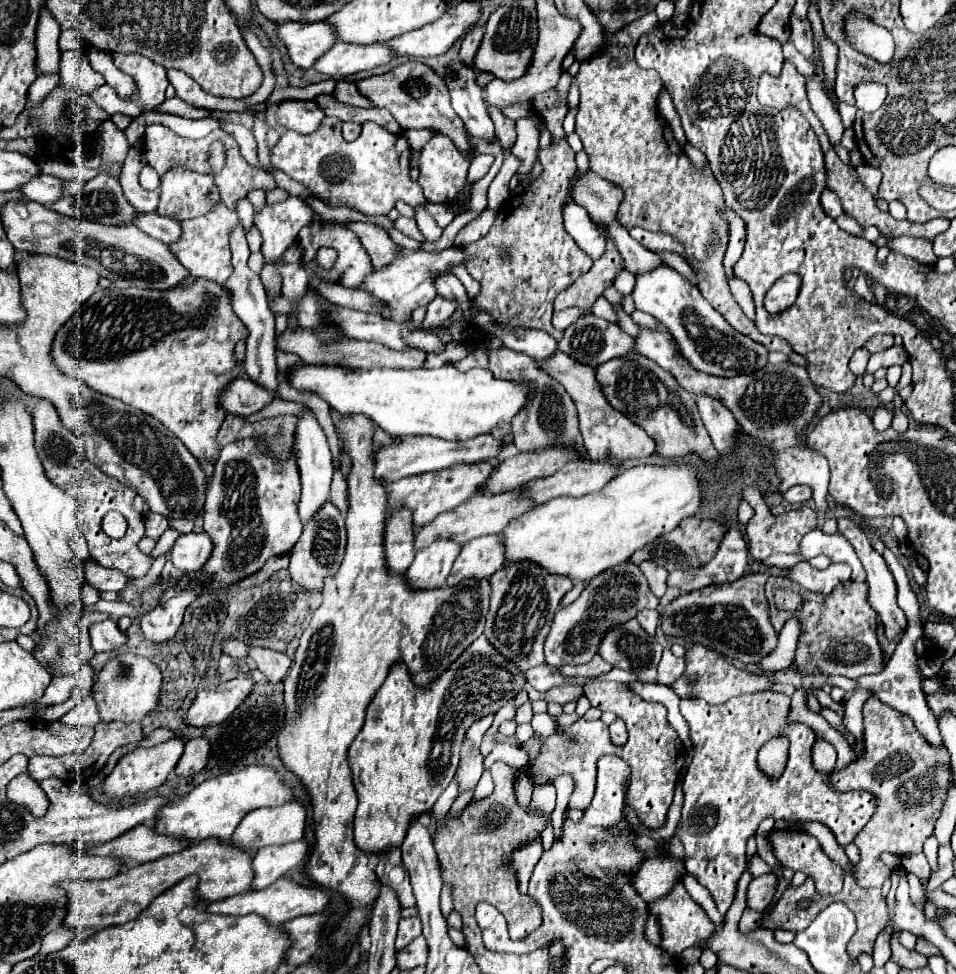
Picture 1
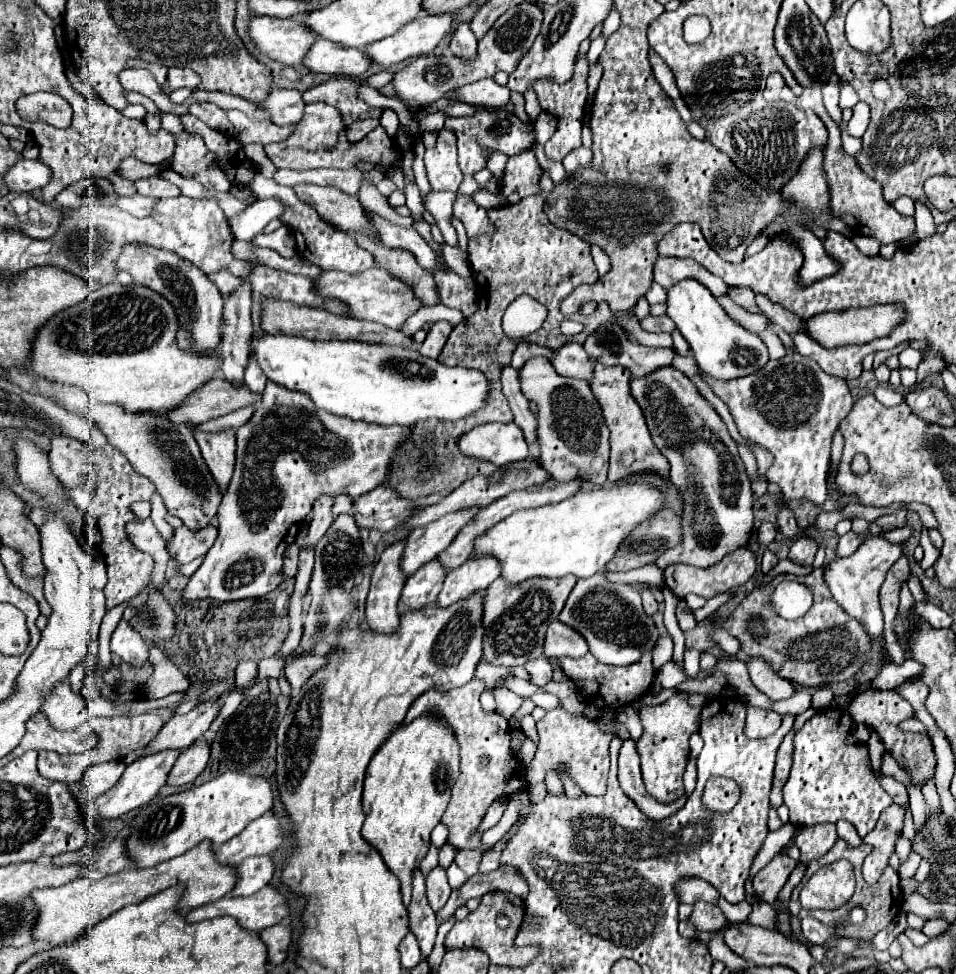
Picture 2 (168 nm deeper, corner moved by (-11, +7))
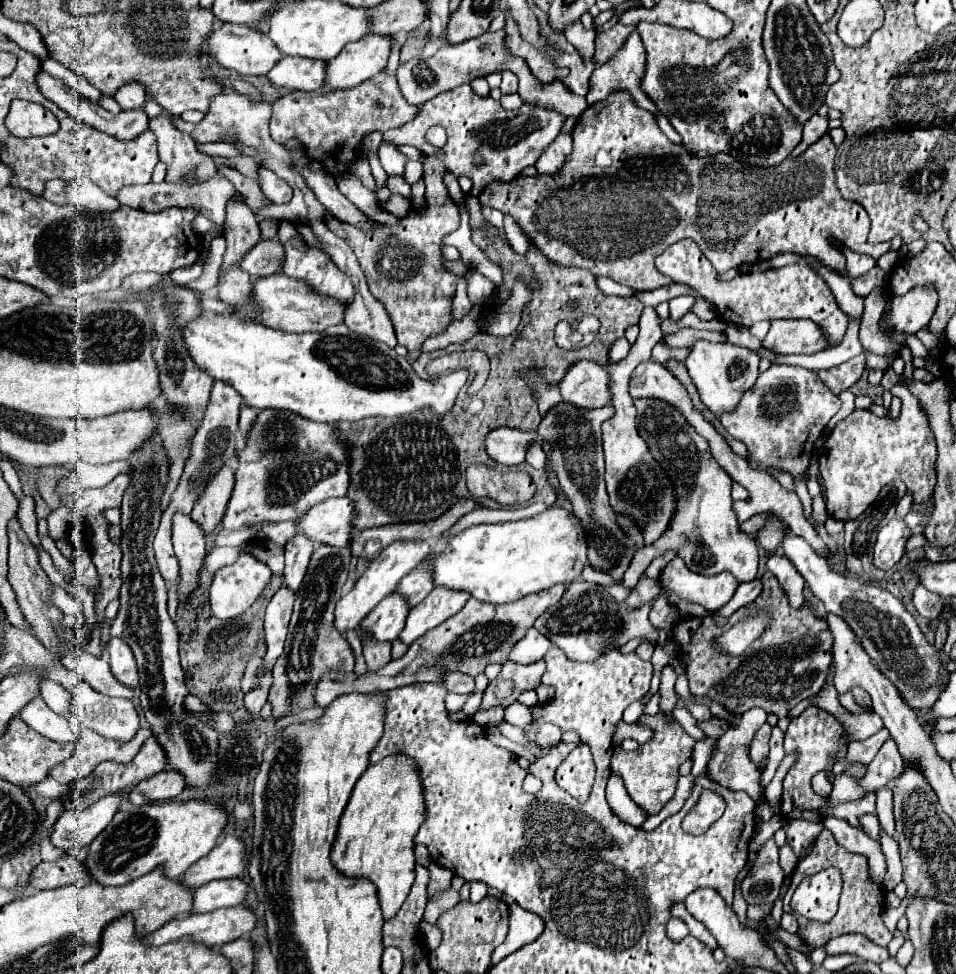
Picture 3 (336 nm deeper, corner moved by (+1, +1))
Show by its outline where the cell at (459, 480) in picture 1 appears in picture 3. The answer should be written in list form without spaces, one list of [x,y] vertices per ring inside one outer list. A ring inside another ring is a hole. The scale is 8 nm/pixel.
[[[347,496],[329,498],[313,506],[299,522],[299,530],[319,544],[349,546],[353,538],[353,518],[357,516],[355,502]]]

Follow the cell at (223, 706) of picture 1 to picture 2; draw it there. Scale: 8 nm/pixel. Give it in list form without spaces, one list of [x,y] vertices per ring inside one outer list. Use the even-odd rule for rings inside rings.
[[[211,698],[187,714],[173,716],[159,730],[159,736],[155,736],[155,740],[151,740],[151,744],[145,748],[145,754],[169,750],[169,748],[175,748],[175,750],[189,748],[195,740],[199,740],[209,730],[211,722],[219,712],[219,706],[221,704],[217,702],[217,698]]]

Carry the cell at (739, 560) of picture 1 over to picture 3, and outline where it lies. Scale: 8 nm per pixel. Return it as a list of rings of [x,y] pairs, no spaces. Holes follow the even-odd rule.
[[[673,558],[661,572],[659,578],[661,588],[689,600],[701,604],[705,610],[717,610],[731,600],[739,582],[731,572],[721,572],[715,576],[701,576],[683,564],[681,558]]]

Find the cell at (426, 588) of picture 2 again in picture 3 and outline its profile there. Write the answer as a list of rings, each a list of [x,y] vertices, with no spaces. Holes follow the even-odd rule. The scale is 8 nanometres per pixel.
[[[389,594],[383,598],[375,610],[361,622],[361,630],[371,632],[379,640],[395,640],[399,638],[401,630],[405,628],[407,614],[411,610],[411,604],[403,594]]]

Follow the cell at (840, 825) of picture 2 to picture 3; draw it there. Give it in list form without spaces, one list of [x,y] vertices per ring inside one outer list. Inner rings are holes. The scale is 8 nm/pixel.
[[[825,818],[823,824],[827,830],[831,830],[831,834],[835,836],[835,842],[839,842],[839,846],[843,846],[847,852],[865,854],[869,858],[871,878],[875,878],[875,882],[883,880],[885,858],[883,858],[883,852],[881,852],[877,842],[873,842],[863,830],[855,830],[851,824],[847,824],[843,820]]]

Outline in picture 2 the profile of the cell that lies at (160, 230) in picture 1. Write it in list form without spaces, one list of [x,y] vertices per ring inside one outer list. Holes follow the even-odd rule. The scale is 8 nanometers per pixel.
[[[131,196],[131,198],[119,198],[119,204],[117,204],[121,210],[133,214],[133,216],[149,216],[153,212],[153,206],[155,206],[155,200],[153,198],[147,198],[147,196]]]

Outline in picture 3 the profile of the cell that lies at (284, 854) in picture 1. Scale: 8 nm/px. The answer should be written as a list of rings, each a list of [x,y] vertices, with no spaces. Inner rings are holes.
[[[227,878],[227,880],[213,880],[197,888],[193,900],[193,912],[211,912],[217,908],[237,906],[245,900],[249,884],[241,878]]]

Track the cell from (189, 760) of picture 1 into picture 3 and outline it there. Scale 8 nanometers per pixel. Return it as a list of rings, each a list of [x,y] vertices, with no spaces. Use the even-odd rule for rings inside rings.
[[[163,770],[147,780],[141,780],[131,792],[129,802],[143,806],[147,802],[159,802],[159,800],[171,800],[179,796],[185,788],[185,776],[179,774],[179,770]]]

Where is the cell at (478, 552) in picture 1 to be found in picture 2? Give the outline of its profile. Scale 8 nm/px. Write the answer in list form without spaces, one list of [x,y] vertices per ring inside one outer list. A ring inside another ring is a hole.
[[[485,556],[479,560],[469,558],[463,566],[447,574],[443,588],[437,596],[437,606],[447,608],[449,604],[473,596],[475,592],[483,592],[495,578],[499,578],[499,566],[501,564],[493,556]]]

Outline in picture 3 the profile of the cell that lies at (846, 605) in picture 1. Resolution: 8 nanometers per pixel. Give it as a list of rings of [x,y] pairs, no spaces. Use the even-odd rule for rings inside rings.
[[[769,572],[763,574],[763,592],[753,602],[753,606],[771,606],[773,622],[767,626],[761,638],[757,638],[741,656],[719,654],[715,638],[729,630],[735,620],[743,616],[741,610],[753,606],[743,606],[729,616],[725,626],[717,626],[713,618],[689,618],[673,628],[673,640],[679,652],[687,658],[687,678],[693,694],[705,694],[713,702],[725,706],[737,716],[751,710],[753,706],[763,708],[767,714],[785,718],[795,704],[817,694],[829,676],[829,666],[833,664],[833,652],[829,646],[829,626],[817,616],[811,602],[805,600],[801,608],[791,608],[789,598],[777,578]]]

